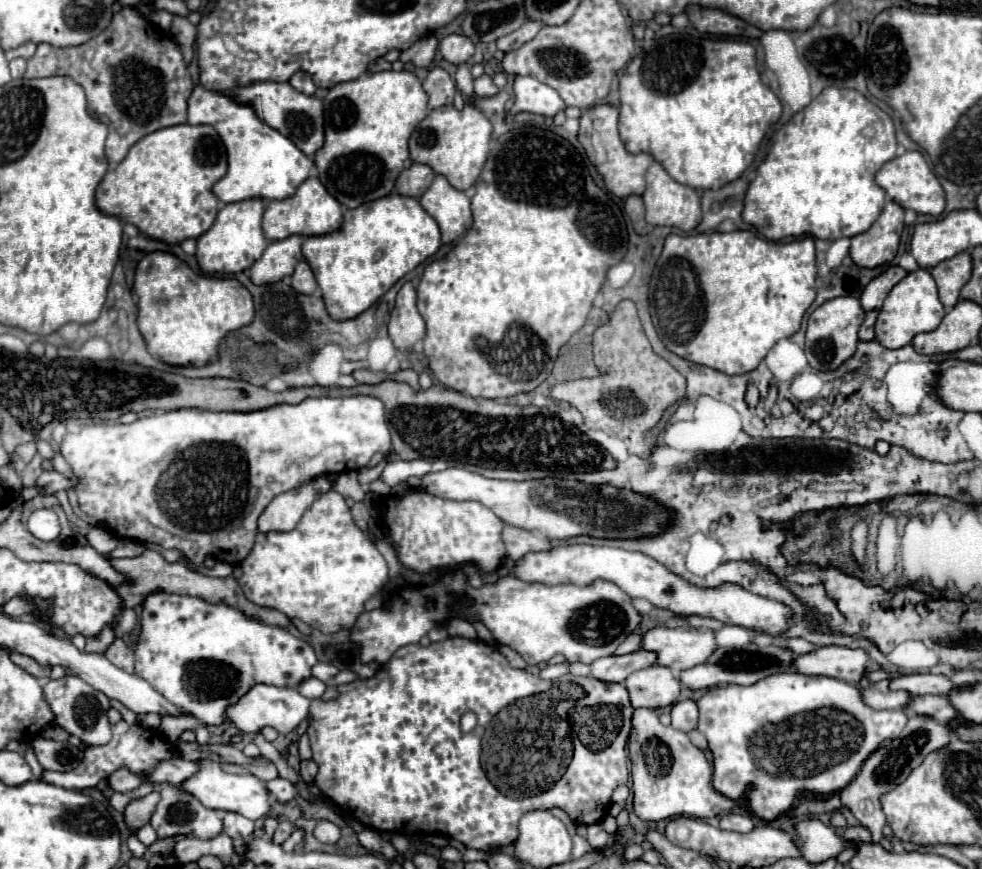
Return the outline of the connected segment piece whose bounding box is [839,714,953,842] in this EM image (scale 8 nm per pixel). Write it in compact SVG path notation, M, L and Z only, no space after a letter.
M911 714L903 734L897 740L891 740L889 744L877 748L861 766L859 774L855 776L855 780L851 780L851 784L847 784L847 788L843 788L839 792L839 798L843 802L845 808L851 810L851 814L871 830L873 834L873 842L879 842L883 838L883 826L885 826L885 814L881 810L881 802L879 798L883 794L887 794L891 788L895 788L897 784L901 784L911 770L915 770L923 758L935 750L941 750L943 746L947 746L947 742L951 740L953 730L945 724L939 724L927 716L917 716Z

